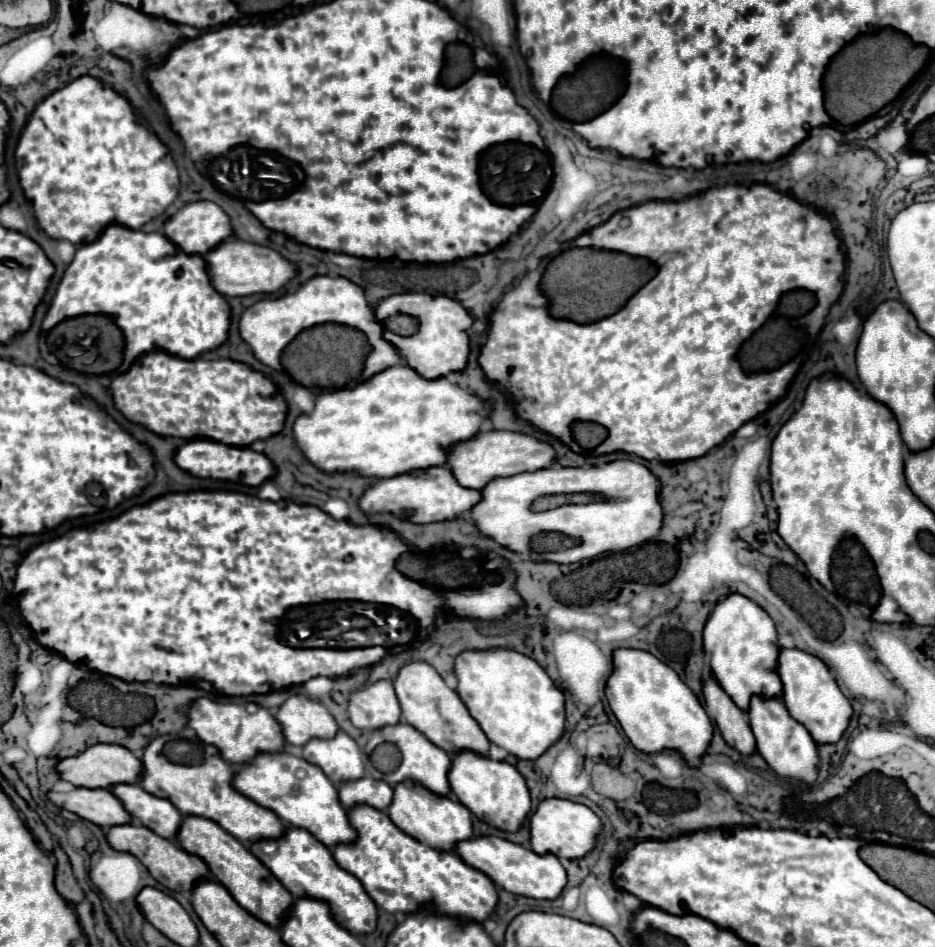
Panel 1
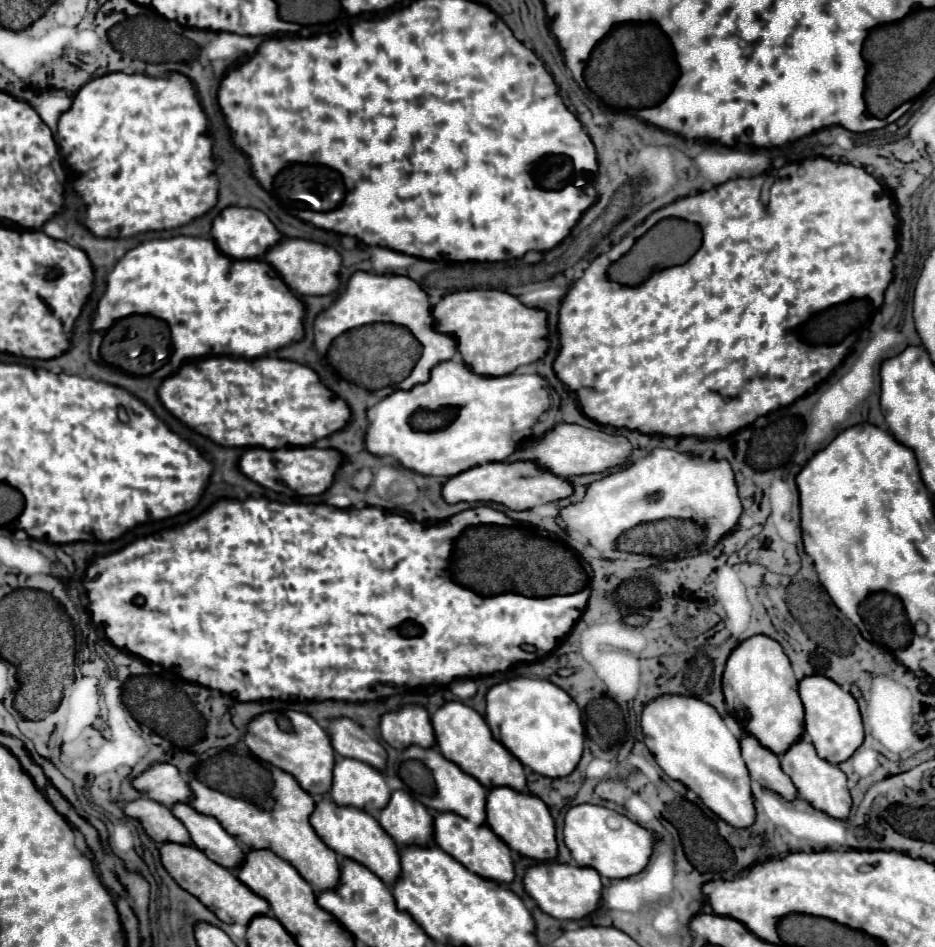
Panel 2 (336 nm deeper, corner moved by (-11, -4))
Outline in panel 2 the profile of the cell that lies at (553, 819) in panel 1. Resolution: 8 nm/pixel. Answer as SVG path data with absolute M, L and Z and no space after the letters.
M579 804L569 808L565 814L563 842L569 848L573 860L579 866L595 868L605 878L629 878L633 874L639 874L649 862L655 838L657 836L653 832L605 806Z

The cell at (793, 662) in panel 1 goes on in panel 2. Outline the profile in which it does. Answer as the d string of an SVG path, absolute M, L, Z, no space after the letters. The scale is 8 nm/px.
M805 676L799 682L799 696L805 706L805 736L815 744L817 754L831 764L847 760L863 742L863 722L857 700L827 676Z

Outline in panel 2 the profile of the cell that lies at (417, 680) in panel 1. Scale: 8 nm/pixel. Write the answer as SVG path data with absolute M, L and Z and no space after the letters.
M447 702L431 714L431 724L435 730L435 740L437 740L435 744L439 752L447 760L455 762L463 772L477 778L485 788L495 788L495 786L509 786L515 790L525 788L523 764L519 764L519 760L515 760L515 756L511 756L511 752L507 752L507 748L493 738L483 716L475 712L471 706L463 702Z

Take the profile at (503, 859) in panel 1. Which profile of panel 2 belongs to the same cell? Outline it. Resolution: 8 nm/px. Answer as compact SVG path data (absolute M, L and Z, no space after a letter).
M541 862L535 866L529 866L523 880L525 892L537 902L537 906L561 920L579 920L593 912L601 898L601 878L597 870L593 868L581 868L571 864L559 864L559 862Z

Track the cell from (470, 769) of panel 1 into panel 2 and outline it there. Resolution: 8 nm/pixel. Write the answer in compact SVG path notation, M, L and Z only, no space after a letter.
M509 786L491 788L487 794L487 826L513 850L533 860L553 860L557 856L555 824L545 802L529 792L519 792Z

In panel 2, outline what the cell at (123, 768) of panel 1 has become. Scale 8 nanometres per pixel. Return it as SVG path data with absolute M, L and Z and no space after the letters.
M167 762L153 764L143 770L137 778L133 778L131 786L143 796L165 806L191 800L191 790L187 782L179 776L179 770Z

